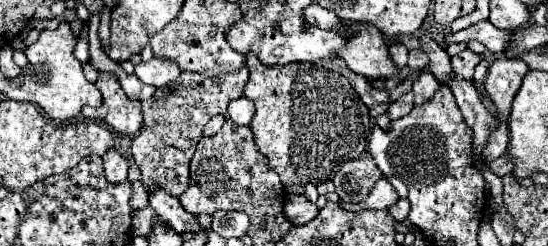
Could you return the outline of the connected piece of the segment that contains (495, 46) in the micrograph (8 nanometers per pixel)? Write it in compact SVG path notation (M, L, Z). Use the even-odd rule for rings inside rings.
M480 21L470 25L468 29L462 29L458 33L448 33L444 37L444 41L450 43L468 43L468 41L478 41L482 43L488 51L492 53L500 53L506 47L506 41L510 39L510 33L496 29L494 25L490 25L490 21Z

